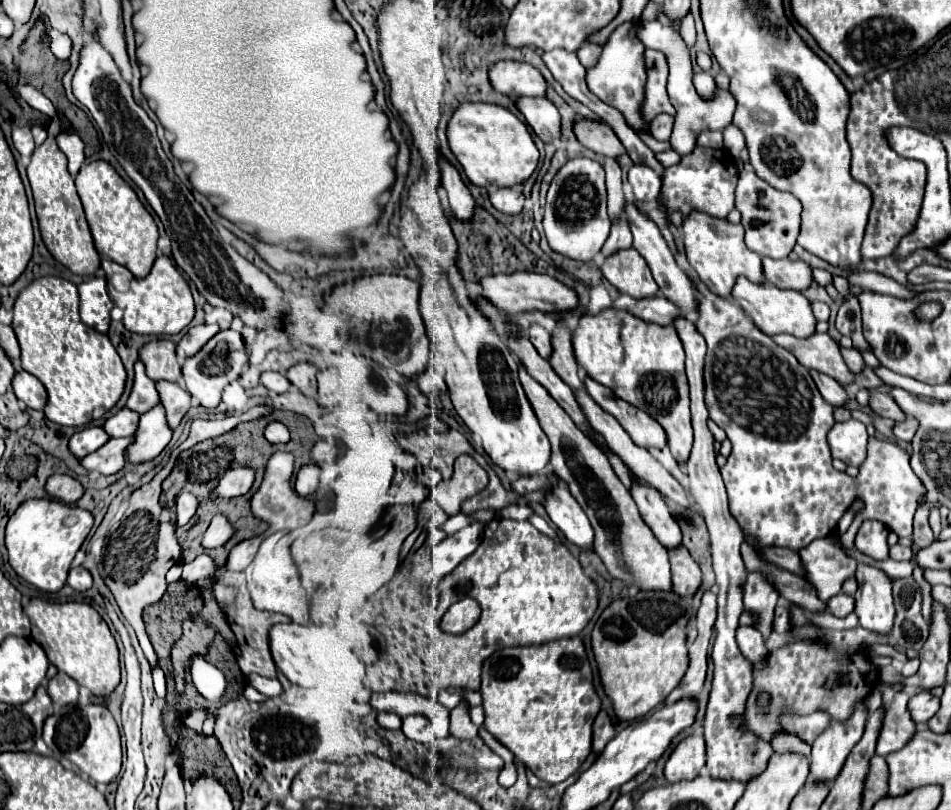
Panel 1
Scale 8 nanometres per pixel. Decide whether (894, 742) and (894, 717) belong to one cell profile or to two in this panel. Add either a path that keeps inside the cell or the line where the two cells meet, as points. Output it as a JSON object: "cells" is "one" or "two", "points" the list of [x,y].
{"cells":"one","points":[[900,736]]}

